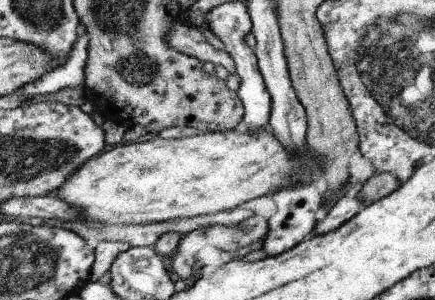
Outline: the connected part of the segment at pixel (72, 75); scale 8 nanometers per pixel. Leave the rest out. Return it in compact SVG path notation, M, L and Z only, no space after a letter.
M81 28L77 34L77 40L69 52L69 58L60 63L59 68L53 68L45 72L41 78L25 84L23 88L16 90L23 96L35 96L35 94L47 94L57 92L63 88L79 88L83 85L84 66L87 58L87 32Z

